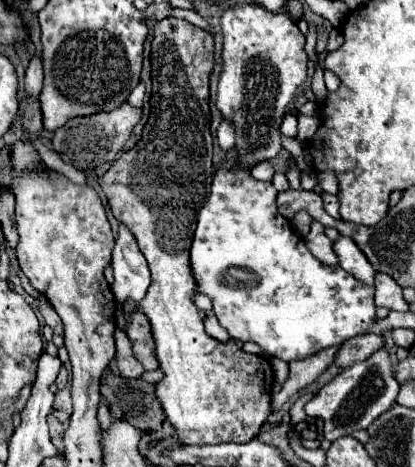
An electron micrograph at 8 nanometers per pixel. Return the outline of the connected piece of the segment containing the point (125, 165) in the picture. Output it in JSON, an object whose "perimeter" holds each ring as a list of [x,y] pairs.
{"perimeter":[[[170,17],[156,23],[150,55],[152,97],[148,123],[140,141],[130,151],[118,155],[118,159],[112,161],[112,167],[98,177],[114,217],[130,227],[152,273],[152,283],[146,297],[138,303],[138,309],[150,321],[156,359],[164,373],[156,383],[156,395],[182,445],[248,443],[260,433],[260,427],[272,413],[270,395],[266,393],[266,369],[270,363],[260,355],[244,353],[236,341],[222,343],[210,337],[204,331],[204,321],[192,299],[198,293],[198,283],[194,283],[194,273],[190,273],[190,243],[196,229],[198,209],[210,195],[214,173],[208,109],[208,77],[214,65],[212,41],[214,39],[206,29],[194,27],[188,21]]]}

